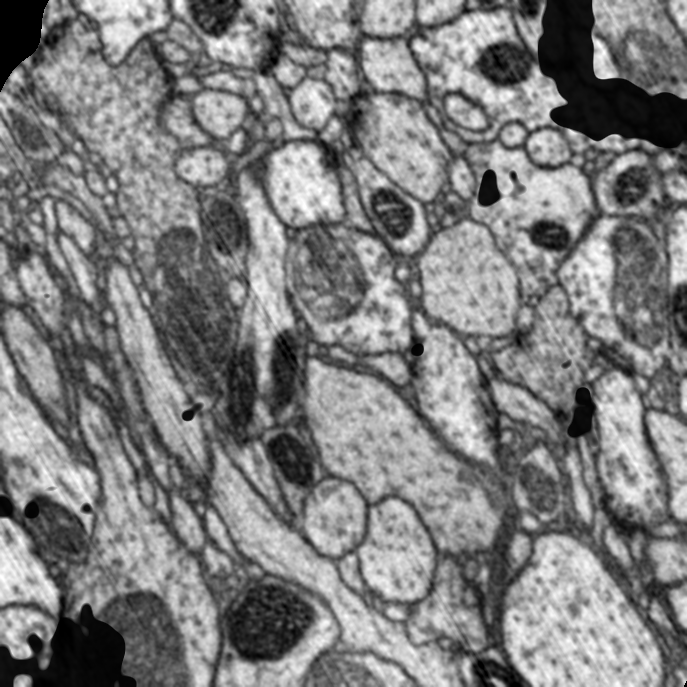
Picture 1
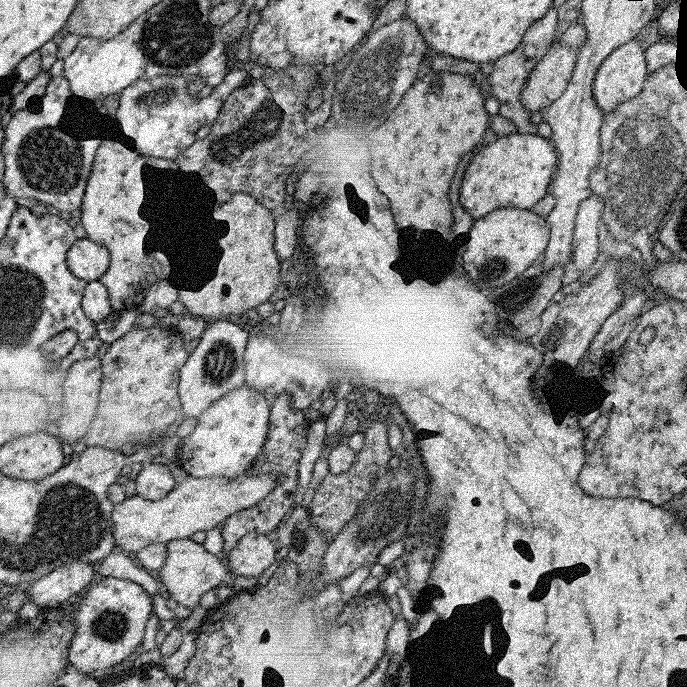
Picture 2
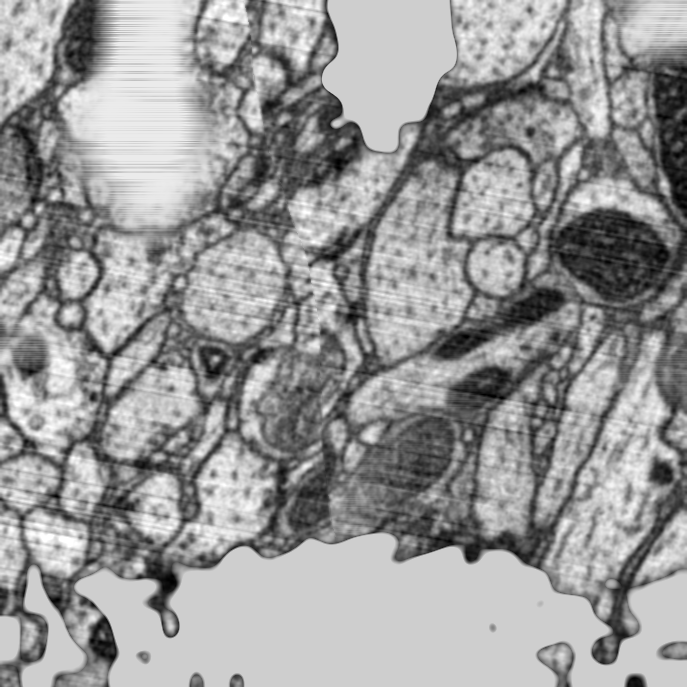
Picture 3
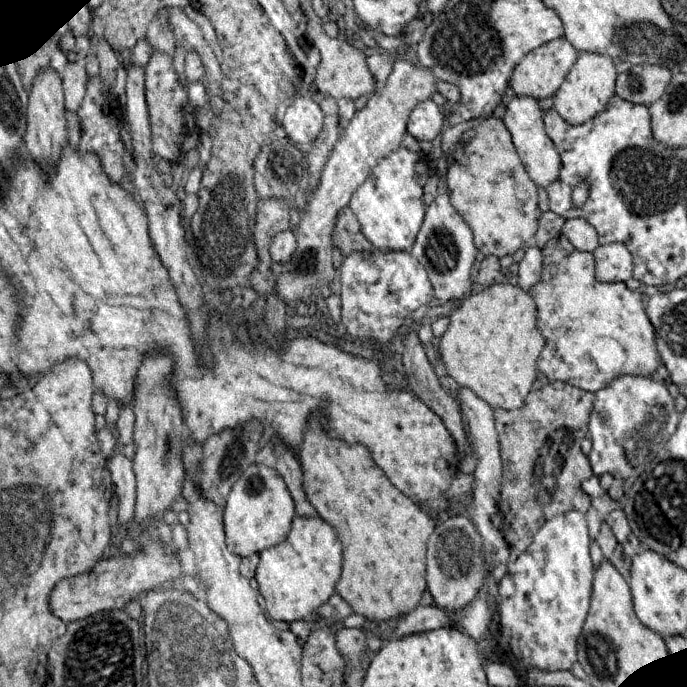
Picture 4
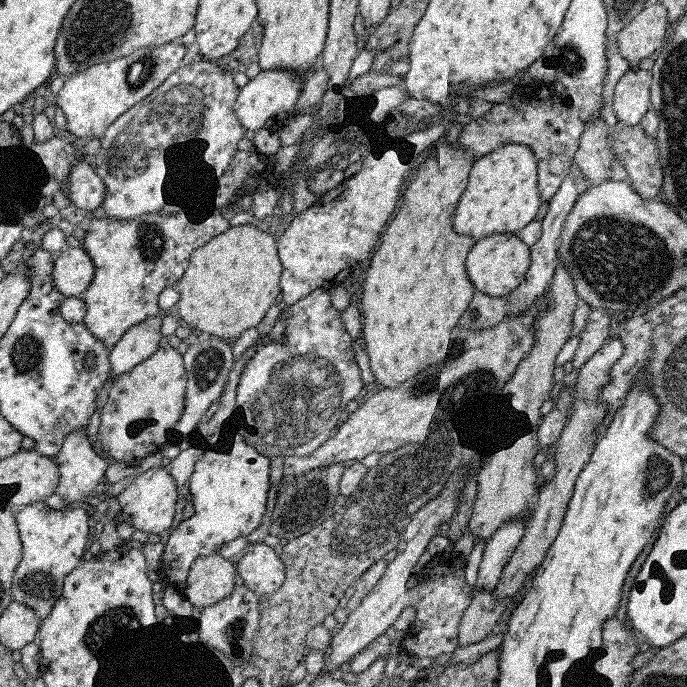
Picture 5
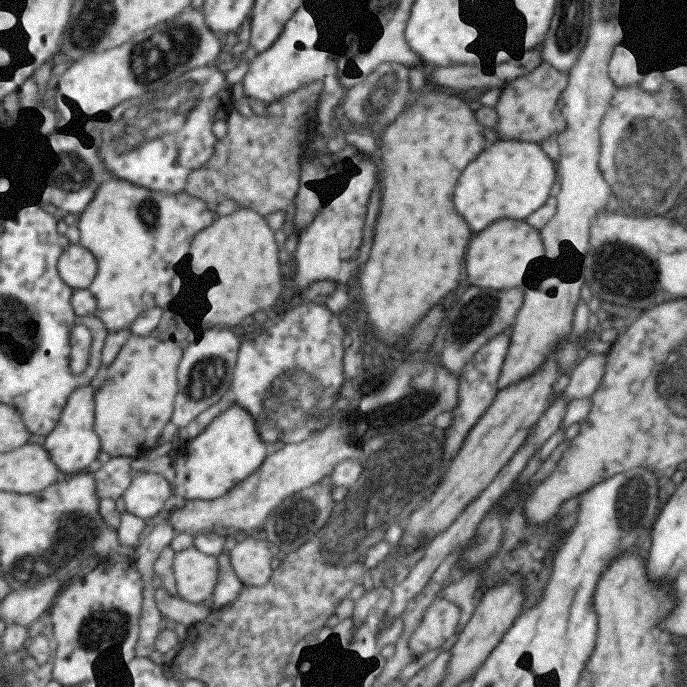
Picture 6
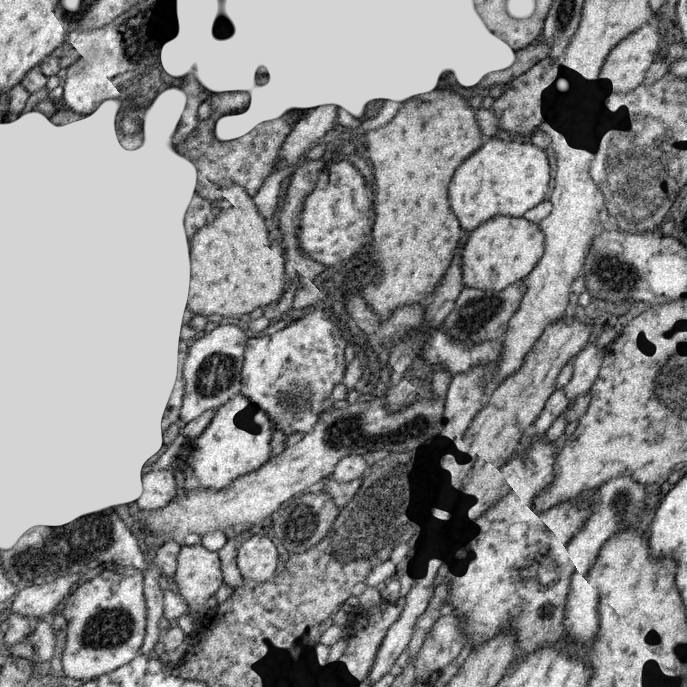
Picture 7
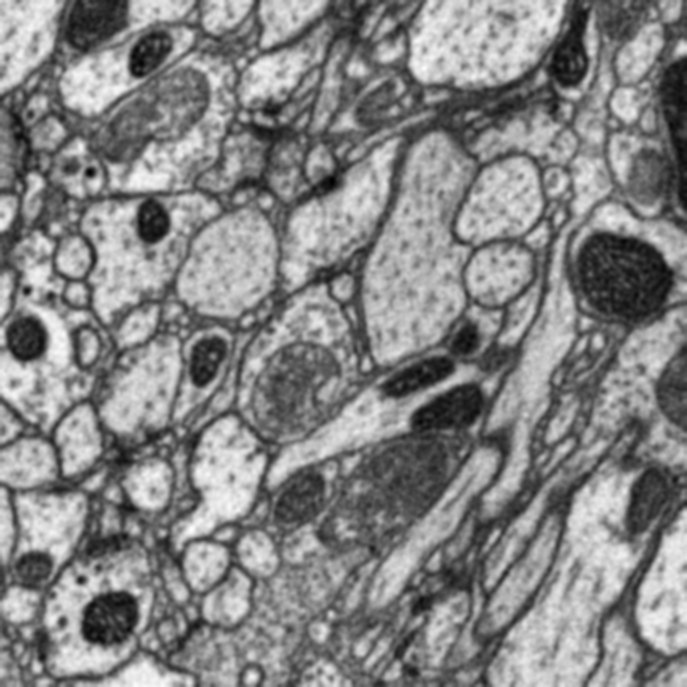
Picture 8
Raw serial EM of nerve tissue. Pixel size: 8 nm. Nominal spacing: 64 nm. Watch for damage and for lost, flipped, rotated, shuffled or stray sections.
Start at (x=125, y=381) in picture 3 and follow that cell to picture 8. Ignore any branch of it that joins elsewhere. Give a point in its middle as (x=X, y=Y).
(x=138, y=327)

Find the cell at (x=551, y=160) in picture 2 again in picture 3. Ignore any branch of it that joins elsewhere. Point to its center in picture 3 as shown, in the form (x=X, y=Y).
(x=495, y=199)

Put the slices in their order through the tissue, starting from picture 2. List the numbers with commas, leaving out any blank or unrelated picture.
2, 4, 7, 6, 1, 8, 5, 3

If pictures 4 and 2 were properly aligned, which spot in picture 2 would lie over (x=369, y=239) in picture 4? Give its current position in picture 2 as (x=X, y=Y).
(x=269, y=421)

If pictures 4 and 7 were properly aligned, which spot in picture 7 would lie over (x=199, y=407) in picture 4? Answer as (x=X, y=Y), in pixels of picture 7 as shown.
(x=490, y=368)

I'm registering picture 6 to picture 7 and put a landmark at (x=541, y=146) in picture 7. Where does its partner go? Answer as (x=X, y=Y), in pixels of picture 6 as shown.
(x=548, y=143)

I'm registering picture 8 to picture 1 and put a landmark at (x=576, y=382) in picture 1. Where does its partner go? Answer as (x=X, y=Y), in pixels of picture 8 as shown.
(x=268, y=120)

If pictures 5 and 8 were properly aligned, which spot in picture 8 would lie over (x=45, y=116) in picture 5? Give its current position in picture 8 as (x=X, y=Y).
(x=46, y=103)

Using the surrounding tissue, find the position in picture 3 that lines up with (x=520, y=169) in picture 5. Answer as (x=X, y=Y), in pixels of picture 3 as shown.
(x=517, y=168)

